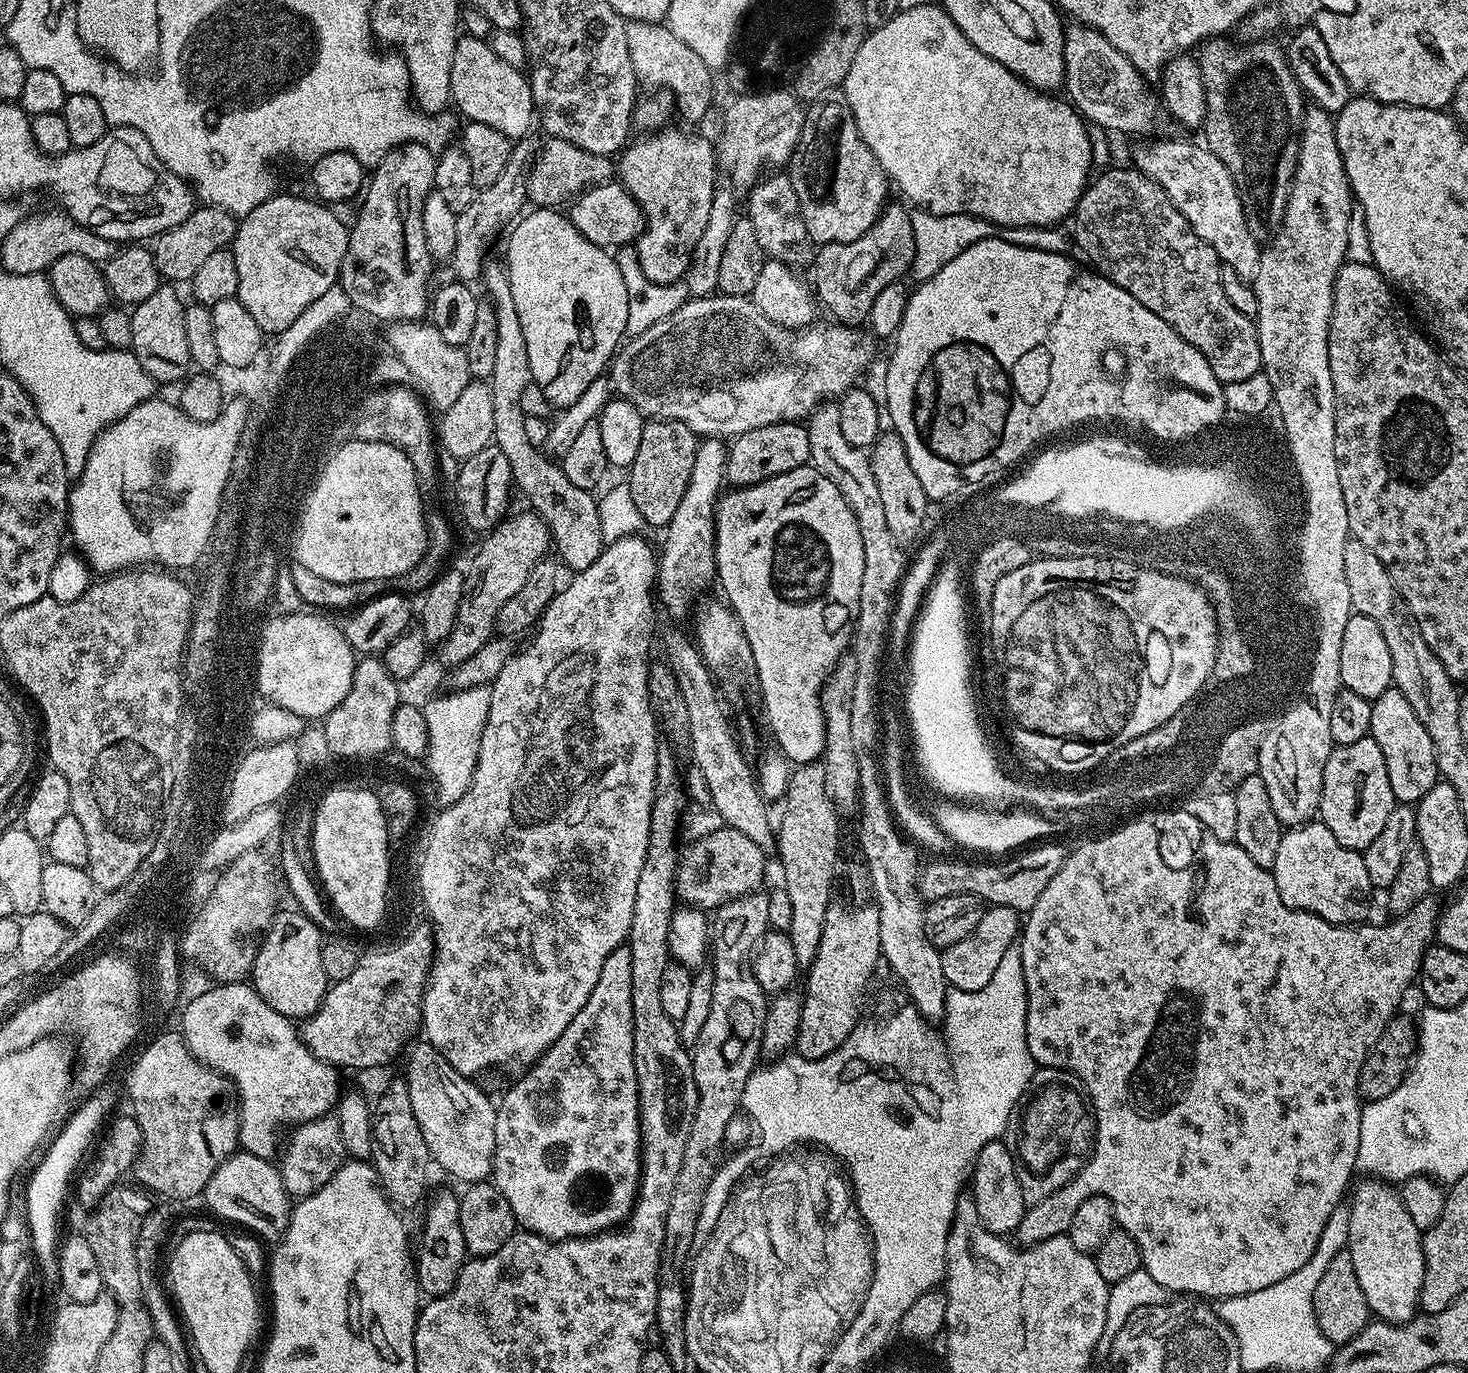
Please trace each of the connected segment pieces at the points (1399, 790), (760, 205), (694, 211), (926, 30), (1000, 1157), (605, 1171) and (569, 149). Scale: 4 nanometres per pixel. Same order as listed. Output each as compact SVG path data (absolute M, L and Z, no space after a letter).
M1396 687L1387 688L1372 701L1370 735L1374 742L1378 742L1382 758L1386 758L1386 774L1390 777L1390 790L1394 790L1394 798L1399 803L1415 805L1438 782L1434 742L1430 742L1426 726L1418 722L1418 714L1414 714L1410 702L1402 698Z
M776 170L771 174L765 175L752 185L748 196L748 219L754 226L754 235L758 237L758 246L762 246L765 257L769 260L777 260L786 266L797 270L804 270L811 265L814 259L814 245L810 234L806 230L806 222L802 218L802 206L798 206L798 194L794 194L794 186L790 182L790 178L783 171Z
M672 127L649 131L641 135L644 136L641 140L633 139L618 156L619 183L644 211L644 232L634 241L634 251L642 266L642 274L655 284L675 284L685 279L695 247L710 219L711 202L718 185L718 152L713 141L711 144L704 136L687 136Z
M925 2L922 6L913 8L901 8L890 22L871 29L864 37L862 46L858 46L858 54L854 54L854 63L850 65L850 74L846 74L842 85L843 99L848 109L854 114L854 122L874 158L882 166L882 170L888 175L889 181L896 184L916 203L917 209L933 212L939 216L946 214L968 214L977 216L983 220L989 220L997 229L1017 228L1018 226L1038 226L1046 228L1059 225L1067 221L1076 211L1076 204L1080 201L1081 194L1090 183L1088 167L1093 167L1092 137L1089 125L1083 116L1072 107L1071 103L1063 99L1055 100L1052 94L1045 94L1030 87L1022 78L1018 78L1002 62L994 62L982 50L978 50L958 30L958 26L946 14L944 9L936 2Z
M1003 1139L992 1140L976 1156L976 1163L970 1172L970 1199L974 1205L974 1214L980 1225L996 1236L1007 1237L1015 1233L1026 1211L1022 1186L1016 1173L1016 1157L1013 1149L1004 1145Z
M621 946L609 954L605 964L602 966L602 974L598 974L598 986L594 986L594 990L590 994L590 998L586 998L586 1006L582 1006L582 1010L578 1010L578 1014L574 1014L573 1021L566 1026L566 1030L562 1031L560 1037L548 1048L548 1051L541 1054L540 1058L527 1069L528 1072L521 1078L517 1084L512 1084L508 1088L508 1093L501 1100L498 1100L496 1109L496 1121L494 1122L494 1158L492 1159L492 1175L491 1183L496 1185L498 1191L502 1194L502 1198L506 1198L506 1202L510 1202L510 1210L514 1210L514 1218L517 1225L523 1231L533 1232L539 1236L545 1236L547 1240L575 1240L577 1238L592 1238L602 1232L615 1229L617 1226L623 1225L629 1214L632 1213L632 1206L636 1203L636 1192L640 1189L640 1153L642 1151L642 1143L640 1141L640 1103L638 1102L638 1082L636 1081L636 1071L634 1070L634 1030L632 1029L632 1007L630 1006L630 950L626 946Z
M548 138L545 141L545 144L542 144L537 151L531 168L528 169L527 199L535 207L556 208L567 205L569 201L585 192L586 189L609 183L613 179L613 157L590 154L590 150L582 150L565 140Z

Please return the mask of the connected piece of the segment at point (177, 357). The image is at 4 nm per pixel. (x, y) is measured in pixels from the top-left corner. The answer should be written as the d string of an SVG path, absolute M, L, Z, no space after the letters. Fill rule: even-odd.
M161 283L160 288L154 290L150 298L146 298L146 302L131 309L134 326L131 355L138 358L142 370L146 370L148 377L160 386L172 383L175 385L183 381L193 367L190 349L186 343L186 326L182 323L185 301L180 300L179 294L172 288L175 287L171 283Z

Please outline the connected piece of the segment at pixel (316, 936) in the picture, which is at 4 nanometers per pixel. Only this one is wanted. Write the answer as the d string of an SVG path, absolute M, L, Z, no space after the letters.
M277 911L272 917L272 925L263 933L259 941L254 966L250 973L250 983L256 993L274 1006L278 1014L293 1022L303 1022L313 1016L322 1006L322 998L328 993L330 978L322 970L322 950L326 940L320 937L321 925L316 924L302 911L286 913Z

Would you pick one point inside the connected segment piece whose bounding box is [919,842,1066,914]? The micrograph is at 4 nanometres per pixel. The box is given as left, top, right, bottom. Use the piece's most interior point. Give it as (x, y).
(1016, 883)

